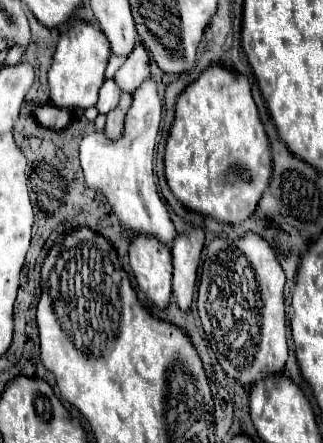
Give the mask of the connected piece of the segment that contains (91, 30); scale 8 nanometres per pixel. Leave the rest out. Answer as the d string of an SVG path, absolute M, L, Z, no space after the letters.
M77 19L61 33L61 39L55 47L53 63L49 69L49 89L51 89L51 103L55 107L79 109L85 111L97 103L99 87L105 81L107 61L111 57L109 41L105 33L97 25L91 25L83 19Z

